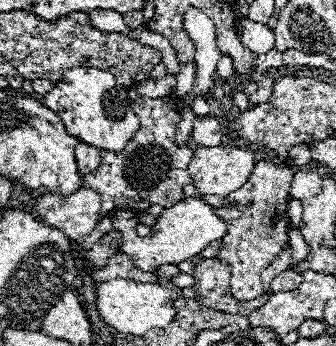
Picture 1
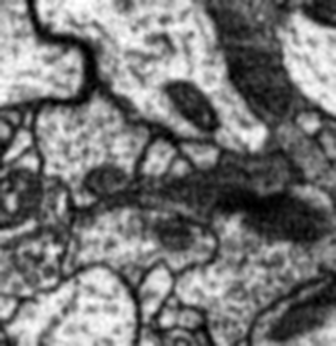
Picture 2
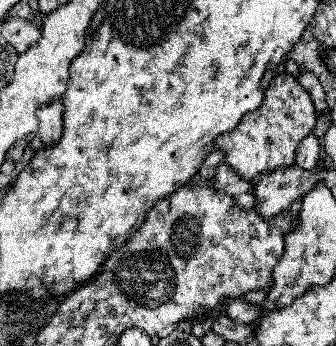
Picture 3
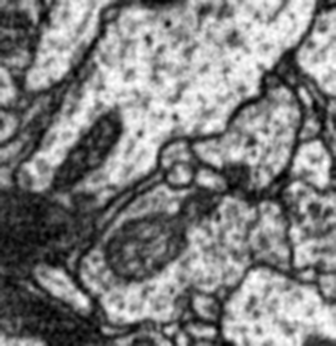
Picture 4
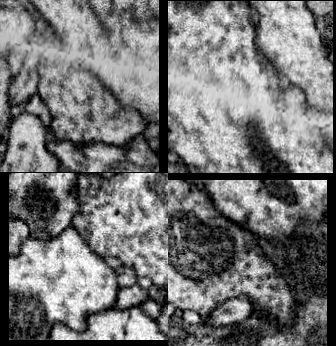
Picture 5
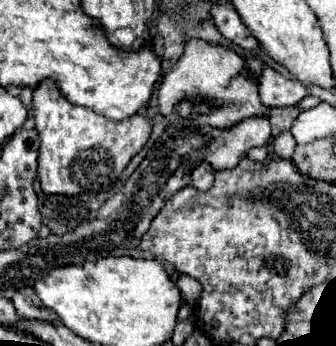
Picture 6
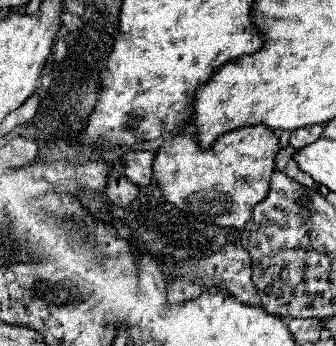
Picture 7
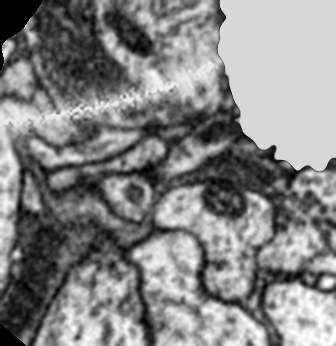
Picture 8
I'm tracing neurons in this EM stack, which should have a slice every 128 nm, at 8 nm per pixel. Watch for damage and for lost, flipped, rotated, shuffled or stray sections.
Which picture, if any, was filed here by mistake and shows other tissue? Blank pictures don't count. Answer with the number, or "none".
1

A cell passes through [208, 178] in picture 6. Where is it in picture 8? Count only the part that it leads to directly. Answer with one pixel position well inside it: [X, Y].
[152, 148]

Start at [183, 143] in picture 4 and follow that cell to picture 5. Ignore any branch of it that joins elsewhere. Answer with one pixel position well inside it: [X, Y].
[152, 134]

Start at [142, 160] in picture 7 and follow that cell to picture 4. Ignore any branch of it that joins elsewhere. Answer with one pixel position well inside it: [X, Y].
[206, 178]

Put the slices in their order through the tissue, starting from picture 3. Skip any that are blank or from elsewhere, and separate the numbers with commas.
3, 5, 4, 2, 7, 8, 6

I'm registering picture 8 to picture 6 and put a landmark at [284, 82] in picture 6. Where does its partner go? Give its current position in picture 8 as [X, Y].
[25, 157]

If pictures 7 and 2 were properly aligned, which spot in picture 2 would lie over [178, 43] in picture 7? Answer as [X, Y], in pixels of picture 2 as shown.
[142, 20]

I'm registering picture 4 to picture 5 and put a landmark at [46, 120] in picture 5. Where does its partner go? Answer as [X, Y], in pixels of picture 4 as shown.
[294, 150]

